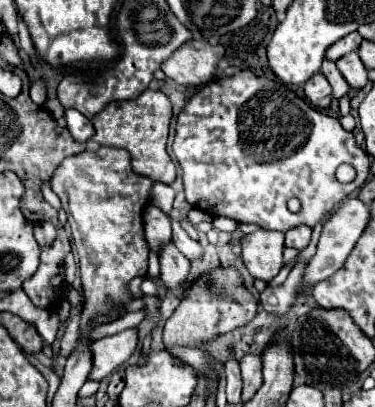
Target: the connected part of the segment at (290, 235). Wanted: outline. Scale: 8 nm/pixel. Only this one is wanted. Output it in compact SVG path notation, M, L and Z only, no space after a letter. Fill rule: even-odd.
M305 224L295 226L285 232L285 246L297 248L297 250L303 250L309 244L309 240L311 240L311 228Z

